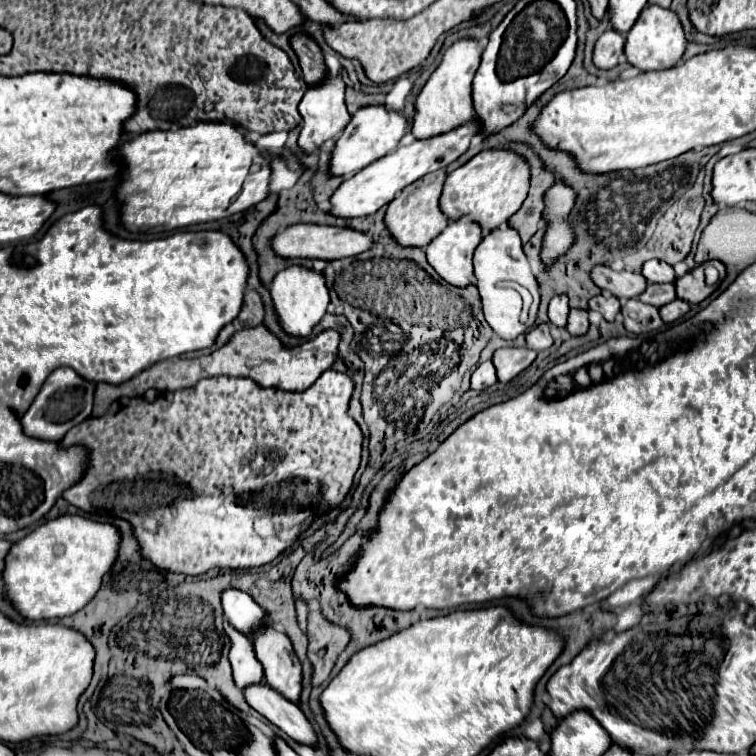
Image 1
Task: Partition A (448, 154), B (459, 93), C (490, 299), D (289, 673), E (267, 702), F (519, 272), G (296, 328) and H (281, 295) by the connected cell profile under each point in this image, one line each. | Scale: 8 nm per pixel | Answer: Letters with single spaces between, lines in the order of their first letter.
A
B
C F
D
E
G H

